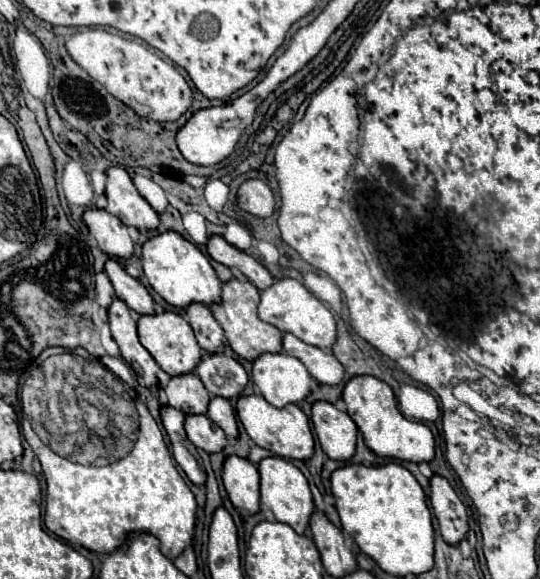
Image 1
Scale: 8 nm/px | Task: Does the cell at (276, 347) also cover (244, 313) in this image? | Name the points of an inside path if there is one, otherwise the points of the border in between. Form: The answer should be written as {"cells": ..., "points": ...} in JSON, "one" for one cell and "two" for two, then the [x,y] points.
{"cells":"one","points":[[261,331]]}

